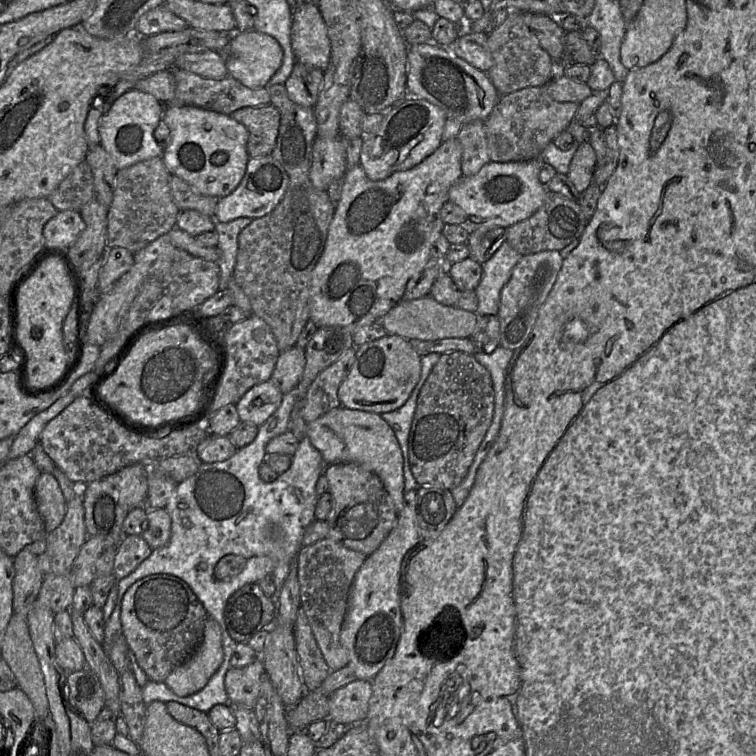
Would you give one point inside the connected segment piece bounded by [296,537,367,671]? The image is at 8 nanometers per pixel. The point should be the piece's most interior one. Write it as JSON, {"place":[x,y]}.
{"place":[325,569]}

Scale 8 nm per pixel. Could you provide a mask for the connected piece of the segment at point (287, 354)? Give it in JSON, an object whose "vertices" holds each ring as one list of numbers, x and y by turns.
{"vertices":[[295,345,281,351,270,381,284,395,297,387,303,376,305,364,305,349]]}

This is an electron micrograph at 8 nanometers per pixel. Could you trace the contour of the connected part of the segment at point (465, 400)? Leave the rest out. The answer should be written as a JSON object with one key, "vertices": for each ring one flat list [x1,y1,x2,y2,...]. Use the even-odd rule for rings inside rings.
{"vertices":[[443,353,418,396,408,441,411,472,420,487,454,489,465,478,494,414,489,371,473,355]]}

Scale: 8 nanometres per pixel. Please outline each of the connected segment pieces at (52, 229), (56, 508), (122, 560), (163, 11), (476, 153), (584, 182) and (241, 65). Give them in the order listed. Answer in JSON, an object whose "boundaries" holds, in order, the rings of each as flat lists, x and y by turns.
{"boundaries":[[[62,210,44,226,43,237,47,251,68,256,67,249,85,229,85,222,79,212]],[[42,471,36,481,34,495,45,530,51,532,63,521,67,503,56,478]],[[126,535,118,546,114,559,114,575,122,579,133,572,153,549,148,545,141,535]],[[164,5,143,14,137,24,136,32,142,37,150,37,163,32,177,32,188,27,188,24,167,9]],[[475,120,462,125,457,139,462,146,462,174,472,176,490,162,485,121]],[[580,143,567,174,578,193,583,192,593,182,596,165,596,154,590,143]],[[255,29,234,33,223,54,228,75,252,89,268,87,283,58,278,41]]]}

